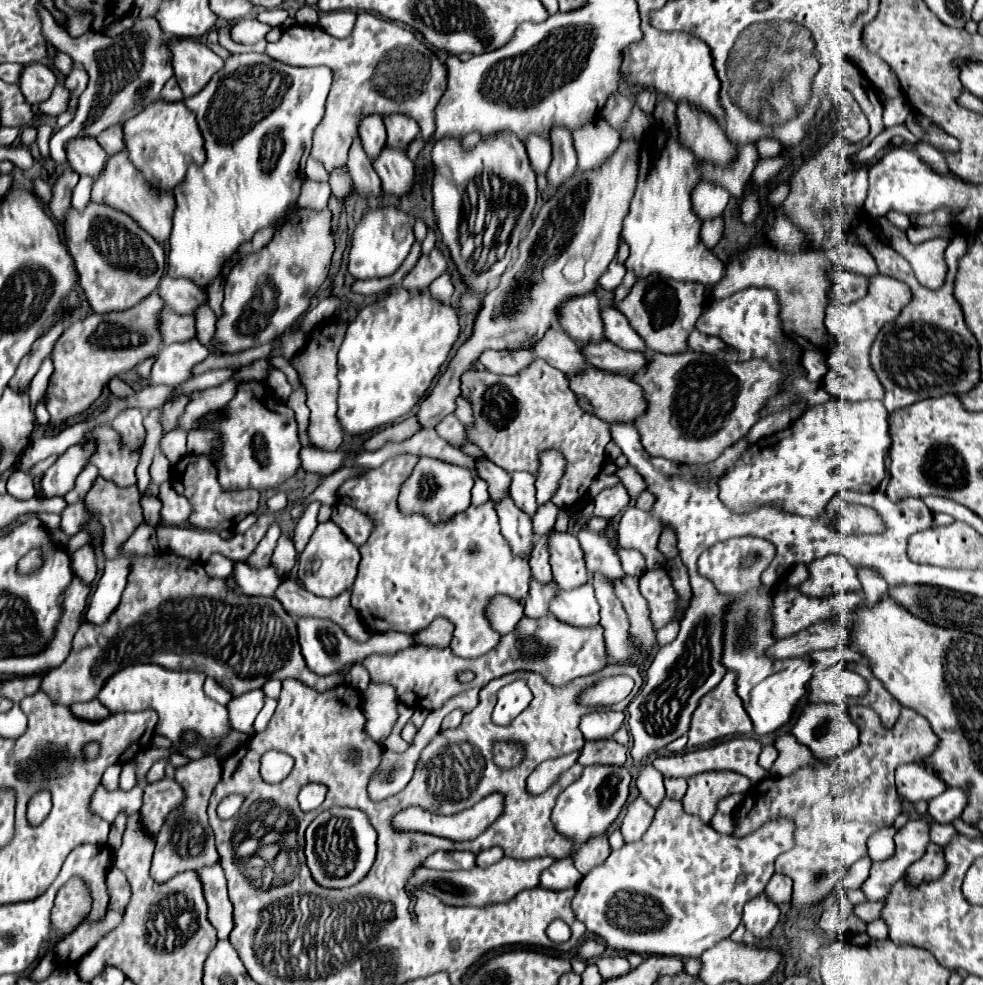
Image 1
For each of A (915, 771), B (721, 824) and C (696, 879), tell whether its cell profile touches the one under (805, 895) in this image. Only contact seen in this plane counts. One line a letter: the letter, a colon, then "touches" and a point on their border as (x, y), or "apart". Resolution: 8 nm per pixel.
A: touches (894, 776)
B: touches (733, 824)
C: touches (763, 824)

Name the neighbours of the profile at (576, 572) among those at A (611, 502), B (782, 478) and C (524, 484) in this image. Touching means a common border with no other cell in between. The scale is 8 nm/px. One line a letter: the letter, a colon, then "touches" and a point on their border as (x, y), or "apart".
A: apart
B: apart
C: apart

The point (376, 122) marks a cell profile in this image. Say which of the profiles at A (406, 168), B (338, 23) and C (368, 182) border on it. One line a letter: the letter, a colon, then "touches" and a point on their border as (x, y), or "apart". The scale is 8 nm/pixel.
A: touches (378, 153)
B: apart
C: touches (363, 147)

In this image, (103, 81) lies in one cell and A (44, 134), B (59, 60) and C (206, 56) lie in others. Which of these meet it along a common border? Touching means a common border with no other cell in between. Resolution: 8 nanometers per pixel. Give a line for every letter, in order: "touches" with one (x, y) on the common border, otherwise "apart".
A: touches (48, 144)
B: touches (68, 55)
C: touches (169, 56)

